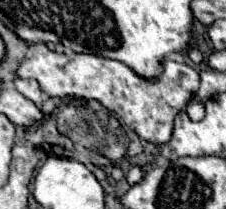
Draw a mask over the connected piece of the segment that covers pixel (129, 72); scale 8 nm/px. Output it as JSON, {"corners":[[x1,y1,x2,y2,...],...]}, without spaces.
{"corners":[[45,43,31,47,29,55,21,61,17,75,23,79,37,79,41,89,49,97,97,99,101,105,121,117,125,125,131,127,141,139,147,139,155,145,163,145,171,139,175,115,187,107,187,103,199,89,199,71,187,63,175,63,165,59,163,73,157,79,145,79,121,61,71,51,55,53,49,51]]}

